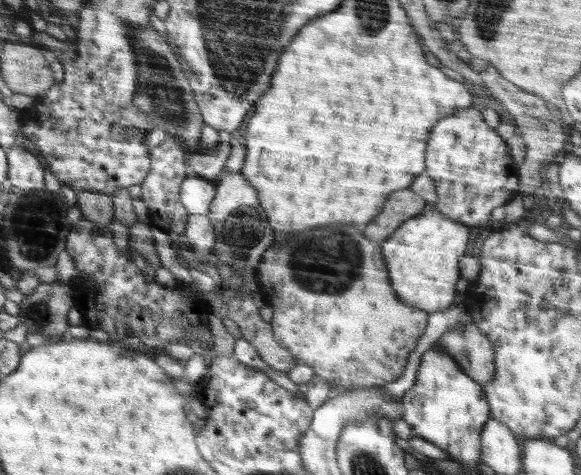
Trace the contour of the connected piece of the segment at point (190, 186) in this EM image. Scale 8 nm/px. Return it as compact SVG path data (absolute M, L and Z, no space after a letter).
M190 173L180 188L180 200L187 212L208 215L211 201L215 198L216 185L216 181Z

